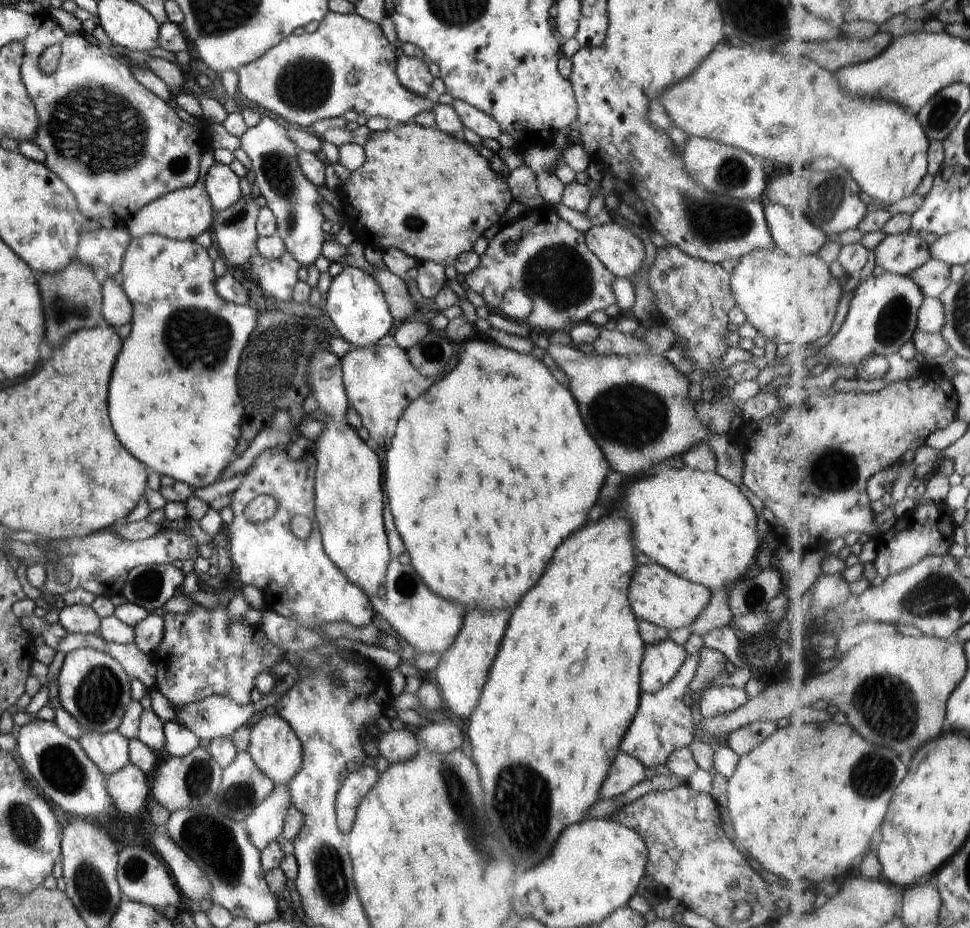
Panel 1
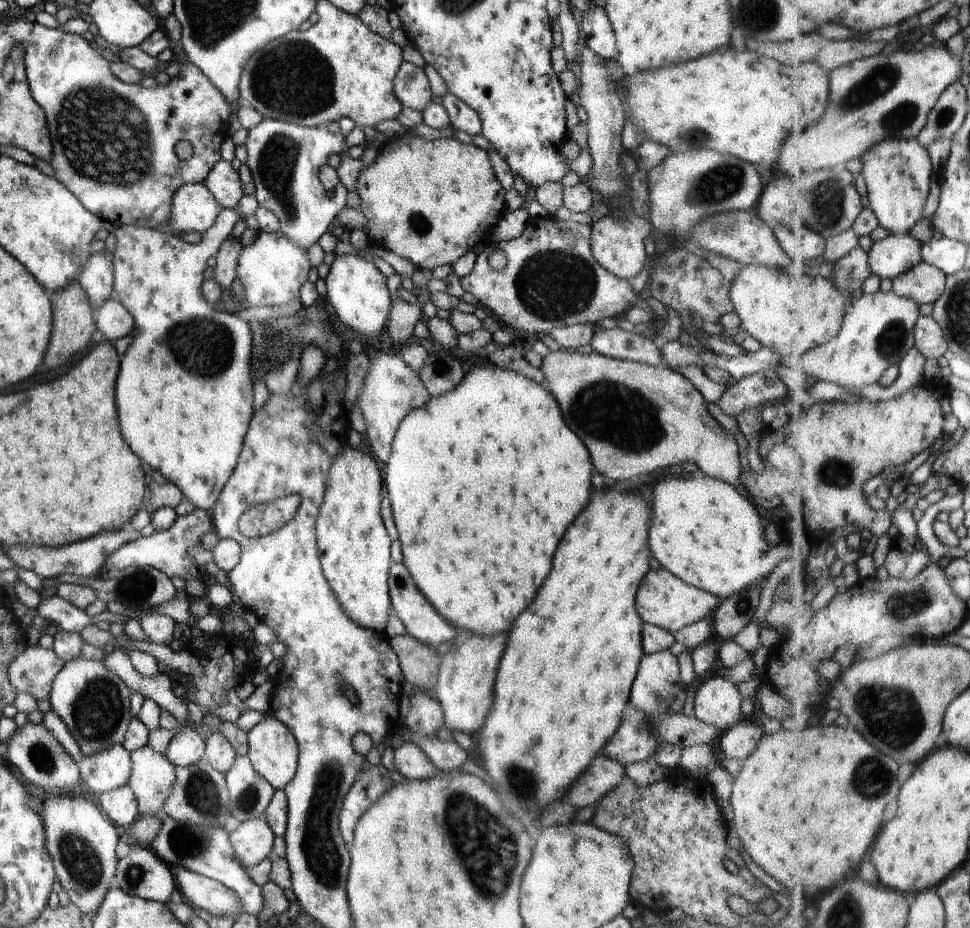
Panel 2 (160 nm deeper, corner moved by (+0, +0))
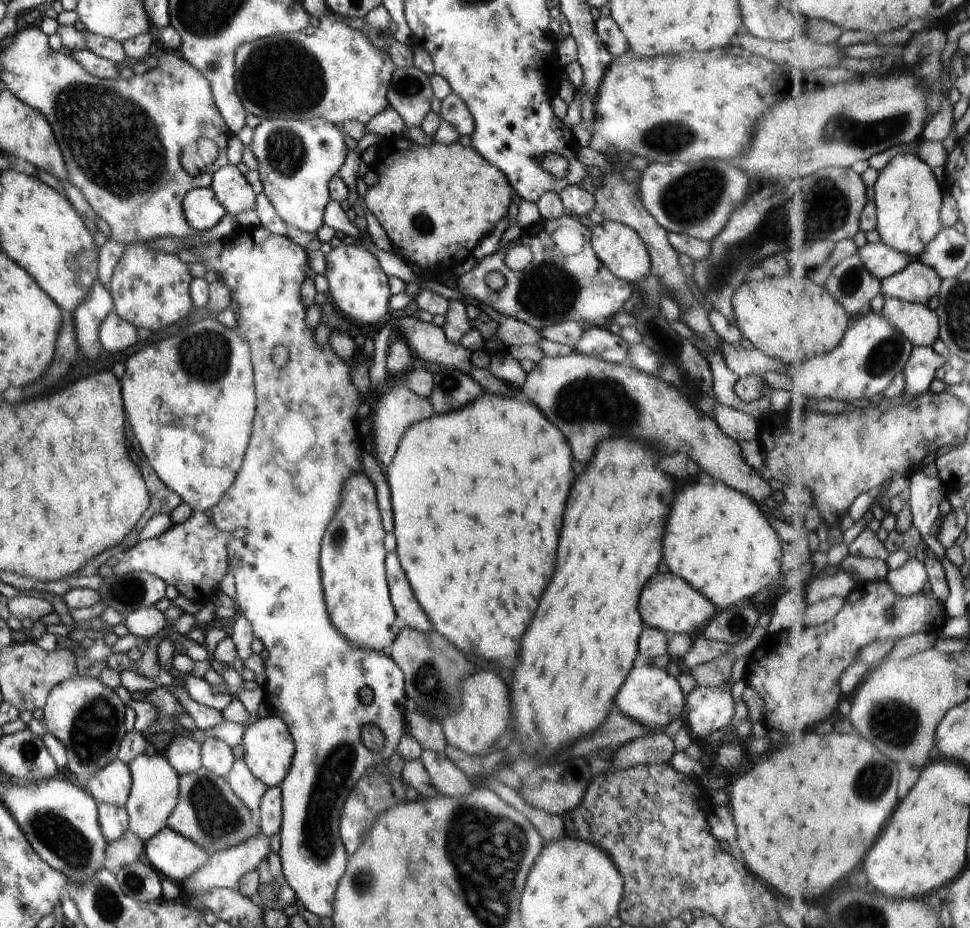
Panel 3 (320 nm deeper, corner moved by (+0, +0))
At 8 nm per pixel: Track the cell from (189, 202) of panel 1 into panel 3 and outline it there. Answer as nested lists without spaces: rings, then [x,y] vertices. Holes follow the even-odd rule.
[[[211,188],[190,190],[182,202],[182,208],[188,224],[200,233],[214,228],[227,215]]]

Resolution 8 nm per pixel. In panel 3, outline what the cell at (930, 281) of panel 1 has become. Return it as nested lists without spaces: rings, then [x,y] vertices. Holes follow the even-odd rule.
[[[920,261],[883,281],[884,298],[899,298],[927,305],[934,296],[940,297],[943,278],[937,269]]]

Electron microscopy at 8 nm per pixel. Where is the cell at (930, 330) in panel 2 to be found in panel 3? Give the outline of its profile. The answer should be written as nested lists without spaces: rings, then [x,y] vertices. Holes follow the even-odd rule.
[[[885,298],[880,312],[913,341],[915,347],[932,347],[941,338],[941,316],[928,305]]]

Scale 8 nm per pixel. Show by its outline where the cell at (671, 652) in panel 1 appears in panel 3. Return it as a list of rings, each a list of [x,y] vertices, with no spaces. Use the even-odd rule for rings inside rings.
[[[638,655],[634,668],[630,670],[626,682],[614,698],[614,704],[624,716],[646,728],[663,728],[668,727],[673,720],[681,718],[685,700],[677,678],[668,674],[666,668],[661,669],[644,656]]]

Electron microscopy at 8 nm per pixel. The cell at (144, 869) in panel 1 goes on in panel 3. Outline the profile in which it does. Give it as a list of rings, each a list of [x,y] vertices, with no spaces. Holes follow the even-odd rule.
[[[139,859],[120,868],[115,874],[122,892],[129,898],[141,902],[158,901],[161,902],[162,875],[146,862],[145,859]]]

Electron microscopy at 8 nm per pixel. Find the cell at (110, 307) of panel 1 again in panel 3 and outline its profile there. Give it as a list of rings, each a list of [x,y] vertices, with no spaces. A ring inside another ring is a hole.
[[[115,311],[110,312],[102,322],[99,331],[99,342],[104,350],[110,352],[122,352],[138,342],[137,329],[123,320]]]

